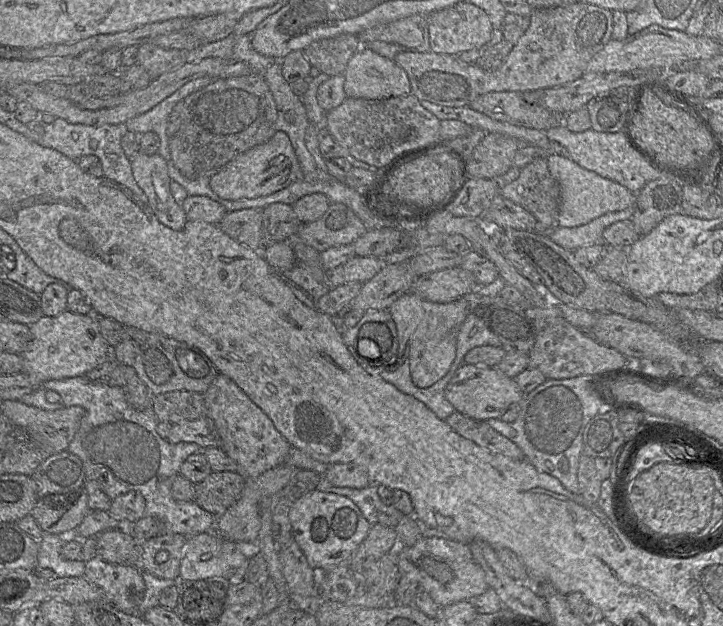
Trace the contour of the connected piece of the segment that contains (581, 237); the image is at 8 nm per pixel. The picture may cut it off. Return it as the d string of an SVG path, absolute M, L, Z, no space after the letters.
M633 205L622 211L607 212L587 224L577 227L558 227L548 237L561 247L574 251L577 248L602 242L603 231L611 224L630 220Z

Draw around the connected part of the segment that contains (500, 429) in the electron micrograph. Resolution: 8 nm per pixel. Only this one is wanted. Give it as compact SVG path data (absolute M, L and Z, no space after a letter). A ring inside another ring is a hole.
M592 376L547 379L524 396L515 421L508 423L498 419L486 420L495 431L514 442L523 452L524 459L539 472L557 478L567 490L576 495L580 495L577 471L584 452L584 429L595 415L608 411L591 388Z

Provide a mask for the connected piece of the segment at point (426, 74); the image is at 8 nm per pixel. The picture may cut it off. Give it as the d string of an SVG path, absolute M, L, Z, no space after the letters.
M577 2L537 8L530 17L528 29L514 45L506 61L493 71L469 65L457 56L433 51L402 52L393 61L406 71L411 94L419 100L442 106L463 107L489 92L525 92L571 83L584 75L591 58L611 39L612 11L597 5Z

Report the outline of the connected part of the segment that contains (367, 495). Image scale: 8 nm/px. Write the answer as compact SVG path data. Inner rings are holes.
M321 481L316 489L343 495L349 498L360 509L369 524L374 525L378 522L378 511L386 511L386 505L381 501L377 493L377 486L378 485L370 484L362 489L354 489L326 485L326 483Z

